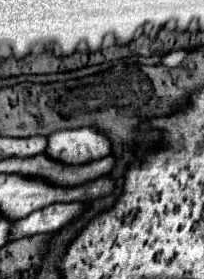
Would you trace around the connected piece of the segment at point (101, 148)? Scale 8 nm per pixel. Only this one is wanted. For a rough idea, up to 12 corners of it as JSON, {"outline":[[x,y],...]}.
{"outline":[[95,128],[53,132],[45,154],[61,164],[109,156]]}

